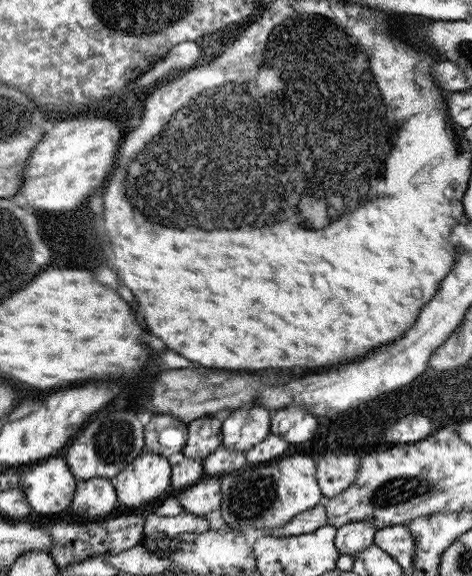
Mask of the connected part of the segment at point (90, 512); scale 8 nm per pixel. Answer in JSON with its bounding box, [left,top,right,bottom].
[68,477,118,517]

